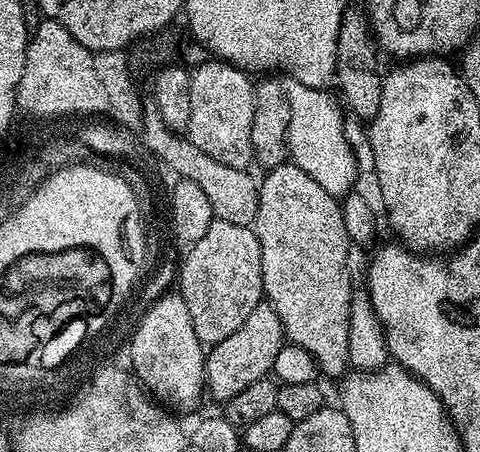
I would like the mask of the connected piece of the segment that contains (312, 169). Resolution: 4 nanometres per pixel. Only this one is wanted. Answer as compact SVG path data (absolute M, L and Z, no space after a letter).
M287 76L282 78L282 84L291 110L286 134L289 159L321 184L330 195L344 197L353 189L359 171L345 136L346 114L339 99L336 100L331 91L309 88Z

